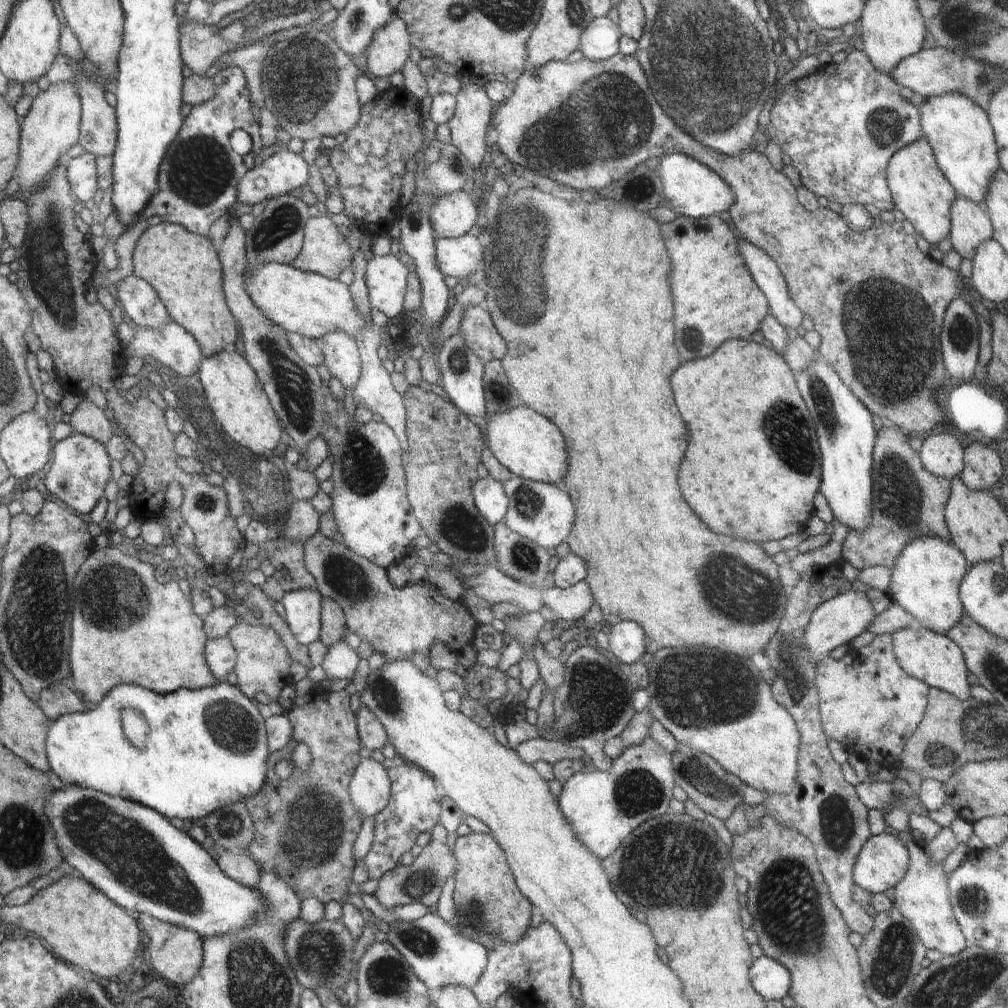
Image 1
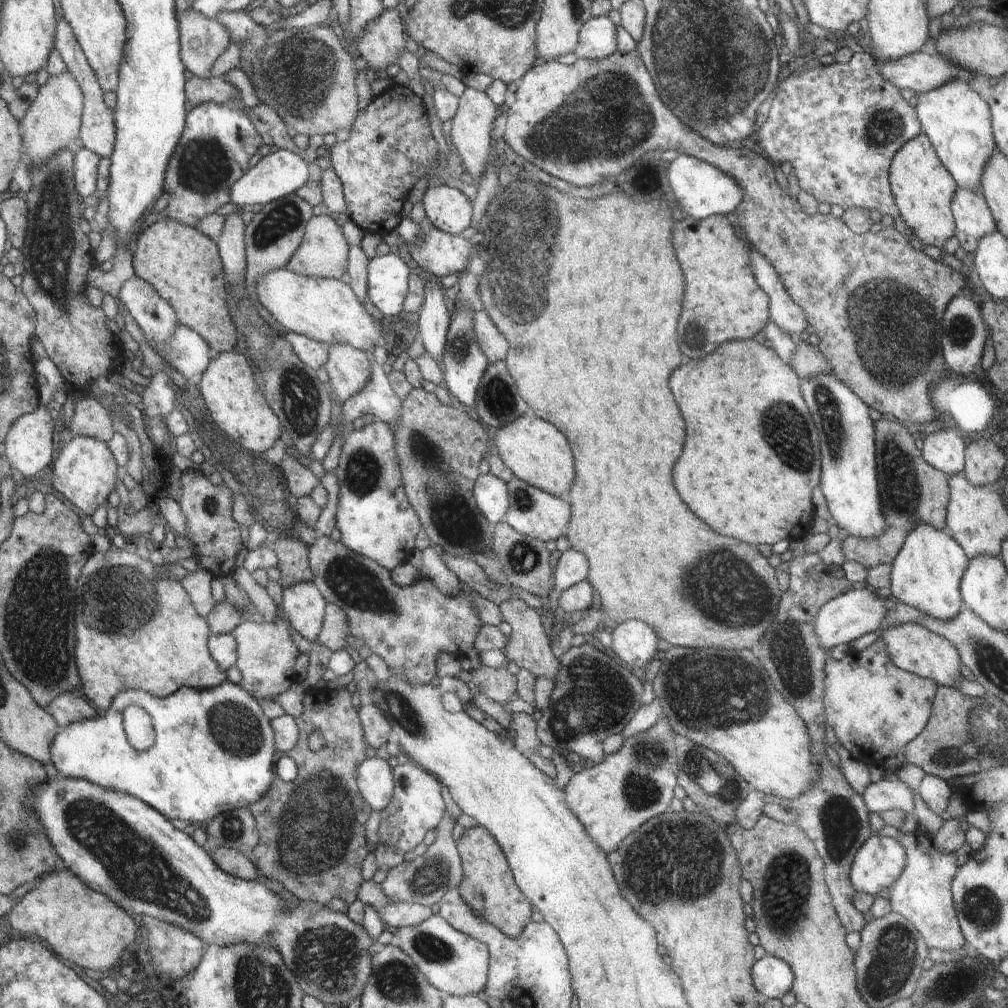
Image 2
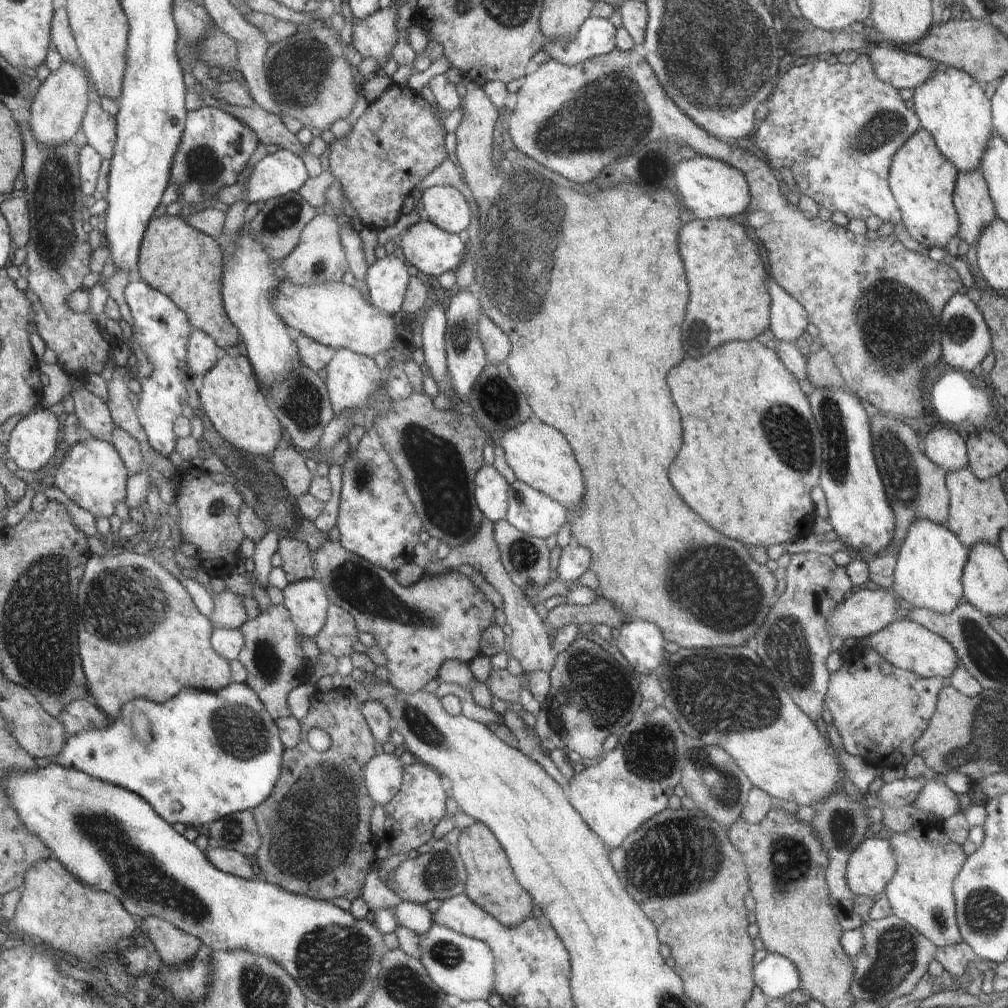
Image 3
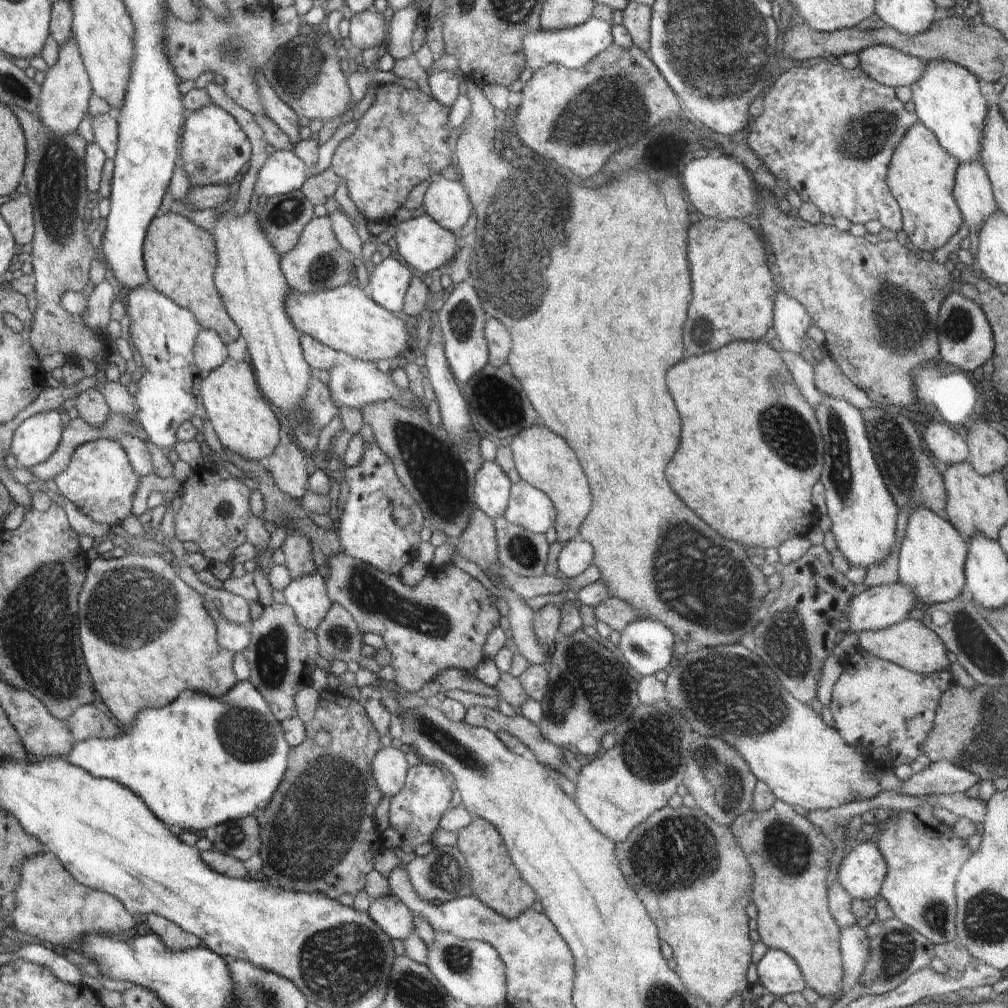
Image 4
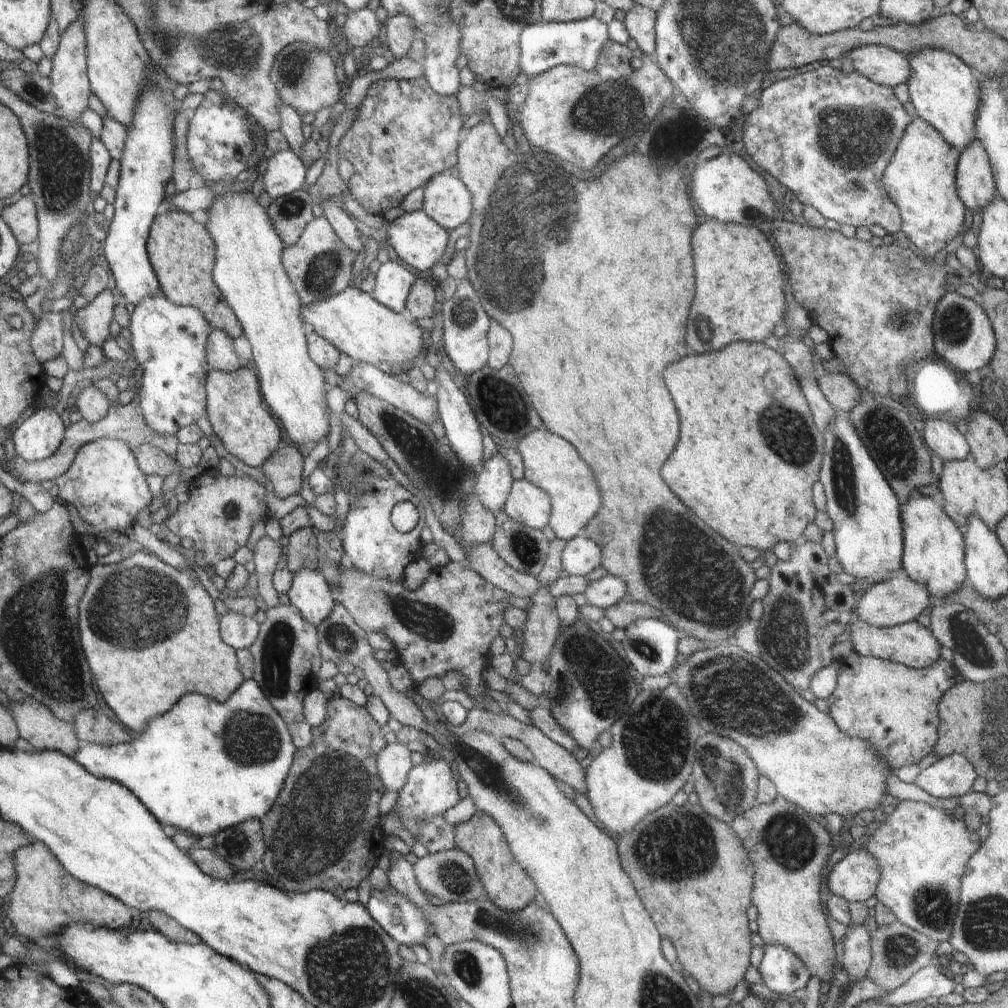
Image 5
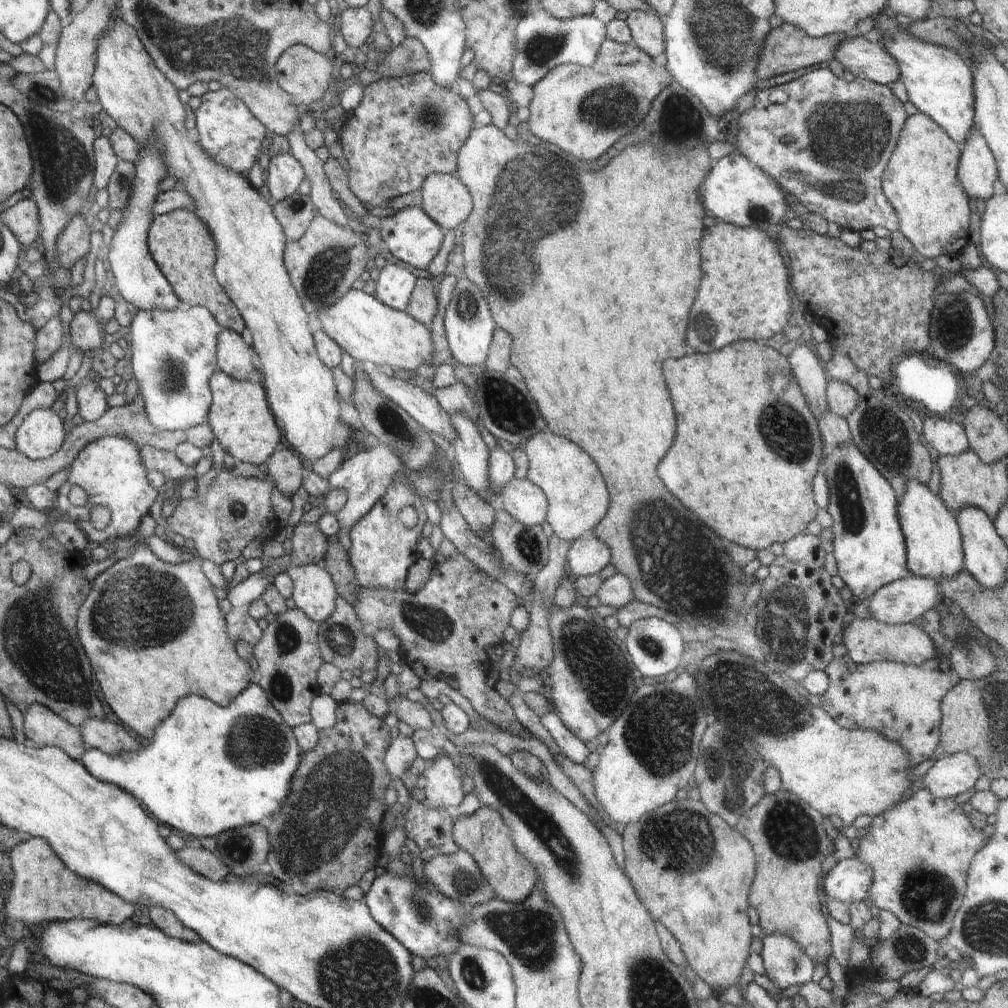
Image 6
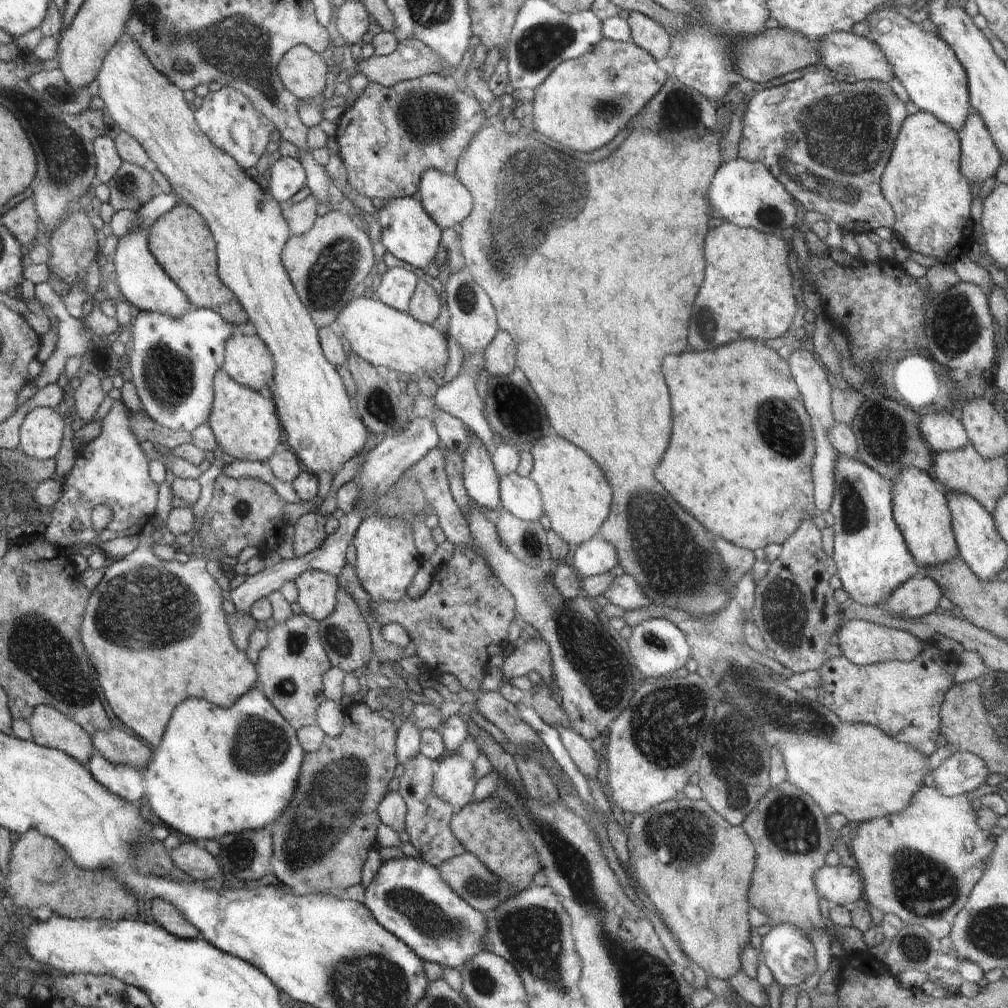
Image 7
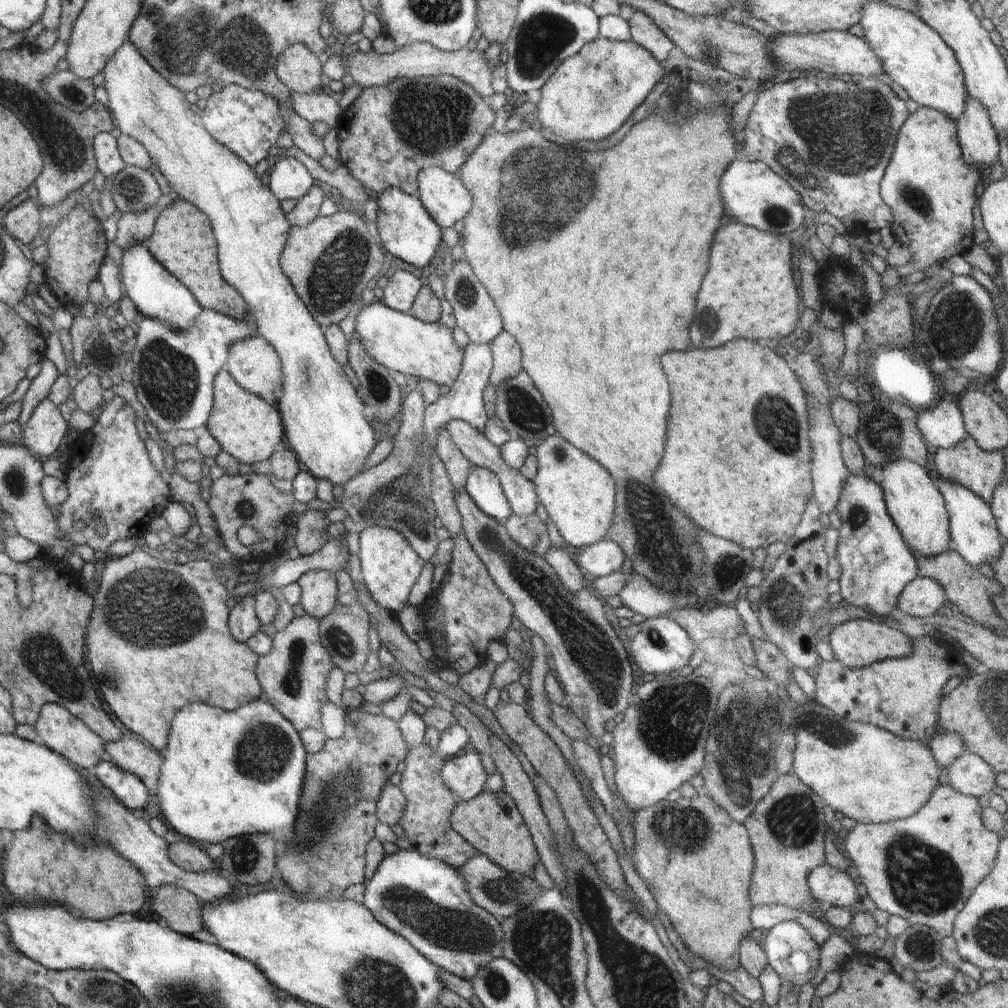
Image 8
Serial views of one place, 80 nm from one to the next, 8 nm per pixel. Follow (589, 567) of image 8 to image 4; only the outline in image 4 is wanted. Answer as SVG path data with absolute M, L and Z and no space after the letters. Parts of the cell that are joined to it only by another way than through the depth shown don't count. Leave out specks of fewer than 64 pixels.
M572 539L566 541L557 560L557 565L562 574L567 578L574 578L582 574L586 568L593 564L594 548L584 540Z

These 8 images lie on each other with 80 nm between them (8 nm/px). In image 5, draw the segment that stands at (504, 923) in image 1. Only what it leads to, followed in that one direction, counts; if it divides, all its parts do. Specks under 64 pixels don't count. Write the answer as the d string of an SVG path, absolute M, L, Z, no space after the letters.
M477 812L470 820L457 824L455 830L455 846L471 856L475 871L484 885L486 899L490 899L507 911L520 910L526 904L530 905L534 900L534 894L538 892L536 884L512 854L503 827L488 814Z

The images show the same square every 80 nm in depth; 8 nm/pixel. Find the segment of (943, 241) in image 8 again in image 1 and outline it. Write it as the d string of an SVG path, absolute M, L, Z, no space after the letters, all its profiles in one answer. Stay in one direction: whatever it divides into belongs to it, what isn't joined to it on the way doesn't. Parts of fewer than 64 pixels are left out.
M920 137L916 142L897 150L887 164L887 183L898 208L907 220L908 229L931 244L948 238L951 227L951 206L957 192L937 165L928 139Z

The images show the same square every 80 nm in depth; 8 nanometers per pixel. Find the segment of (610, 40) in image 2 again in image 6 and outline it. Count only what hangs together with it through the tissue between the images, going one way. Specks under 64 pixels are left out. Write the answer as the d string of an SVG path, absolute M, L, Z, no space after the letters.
M538 3L533 11L525 14L524 18L520 20L518 28L515 30L515 56L514 64L511 66L513 78L517 82L522 82L533 87L555 66L572 63L589 67L597 57L599 46L607 38L606 33L605 24L600 22L593 13L584 16L575 16L571 19L561 19L546 11L541 3Z

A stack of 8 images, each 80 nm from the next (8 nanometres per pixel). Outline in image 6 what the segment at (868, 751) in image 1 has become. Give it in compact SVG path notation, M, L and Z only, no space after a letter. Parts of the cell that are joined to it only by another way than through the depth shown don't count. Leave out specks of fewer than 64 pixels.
M936 652L932 658L925 660L921 665L914 666L892 661L874 661L866 665L862 672L850 674L842 664L838 664L836 670L827 674L829 685L824 694L821 694L822 708L835 721L844 728L870 729L879 732L888 740L896 742L905 751L908 751L911 766L916 766L927 761L934 752L936 746L941 744L941 702L944 695L952 690L952 687L960 682L959 674L952 668L949 656Z

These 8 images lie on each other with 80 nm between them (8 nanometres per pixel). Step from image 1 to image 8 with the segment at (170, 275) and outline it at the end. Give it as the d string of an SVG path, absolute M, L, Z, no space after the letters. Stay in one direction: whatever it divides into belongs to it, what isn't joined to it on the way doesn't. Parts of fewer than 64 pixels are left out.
M173 196L172 204L168 204L155 216L149 248L155 258L159 259L159 263L192 291L192 296L198 300L200 306L242 320L248 312L247 302L244 302L243 295L220 274L218 243L214 242L214 231L210 224L211 219L199 207Z

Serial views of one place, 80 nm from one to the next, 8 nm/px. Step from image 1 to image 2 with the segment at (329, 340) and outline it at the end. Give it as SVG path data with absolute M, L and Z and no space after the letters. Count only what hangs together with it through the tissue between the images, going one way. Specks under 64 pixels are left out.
M346 343L331 345L325 367L331 396L341 406L366 386L371 373L369 356Z

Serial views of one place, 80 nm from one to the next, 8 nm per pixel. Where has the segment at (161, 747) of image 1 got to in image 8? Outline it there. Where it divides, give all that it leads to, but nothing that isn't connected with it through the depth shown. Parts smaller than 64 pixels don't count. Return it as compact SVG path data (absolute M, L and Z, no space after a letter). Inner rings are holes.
M258 698L252 704L242 706L242 708L235 711L220 710L220 708L214 708L214 706L208 706L208 704L186 706L184 710L178 712L178 716L175 718L176 720L172 722L169 744L164 751L160 752L163 763L161 766L161 776L159 777L159 791L156 795L159 797L161 805L159 808L162 814L161 818L166 820L170 828L179 831L180 834L187 835L192 840L198 840L198 842L216 844L250 833L272 833L280 847L288 846L292 842L292 836L294 836L294 823L299 811L303 791L307 755L295 725L289 719L284 718L283 713L264 698ZM110 758L100 761L92 773L106 785L128 809L142 810L148 802L150 791L139 776L124 770Z

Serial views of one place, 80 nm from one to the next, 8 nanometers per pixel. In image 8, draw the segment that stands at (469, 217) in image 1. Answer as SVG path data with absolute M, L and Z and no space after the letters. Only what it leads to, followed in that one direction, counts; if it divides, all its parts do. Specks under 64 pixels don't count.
M424 168L418 176L418 193L430 215L441 227L453 227L474 208L474 196L454 174L442 168Z

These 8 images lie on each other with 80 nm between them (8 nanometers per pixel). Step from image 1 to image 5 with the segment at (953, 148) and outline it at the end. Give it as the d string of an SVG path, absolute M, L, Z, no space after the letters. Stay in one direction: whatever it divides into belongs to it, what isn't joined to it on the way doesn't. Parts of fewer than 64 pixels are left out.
M920 49L905 56L910 63L910 76L906 83L917 116L929 122L950 146L960 152L967 149L976 139L980 100L978 76L963 60L945 50Z

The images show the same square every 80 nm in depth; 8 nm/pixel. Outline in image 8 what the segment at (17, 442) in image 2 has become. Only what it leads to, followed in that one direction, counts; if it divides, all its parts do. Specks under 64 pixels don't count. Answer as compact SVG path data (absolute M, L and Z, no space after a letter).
M44 399L33 410L22 434L22 444L35 455L54 458L62 438L68 432L68 424L60 410L50 399Z

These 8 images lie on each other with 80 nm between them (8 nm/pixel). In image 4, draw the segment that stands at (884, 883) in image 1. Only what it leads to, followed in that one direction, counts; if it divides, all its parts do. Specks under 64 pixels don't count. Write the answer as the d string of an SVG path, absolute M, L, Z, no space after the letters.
M876 843L857 844L846 855L837 870L837 881L852 899L865 901L879 897L887 864Z

